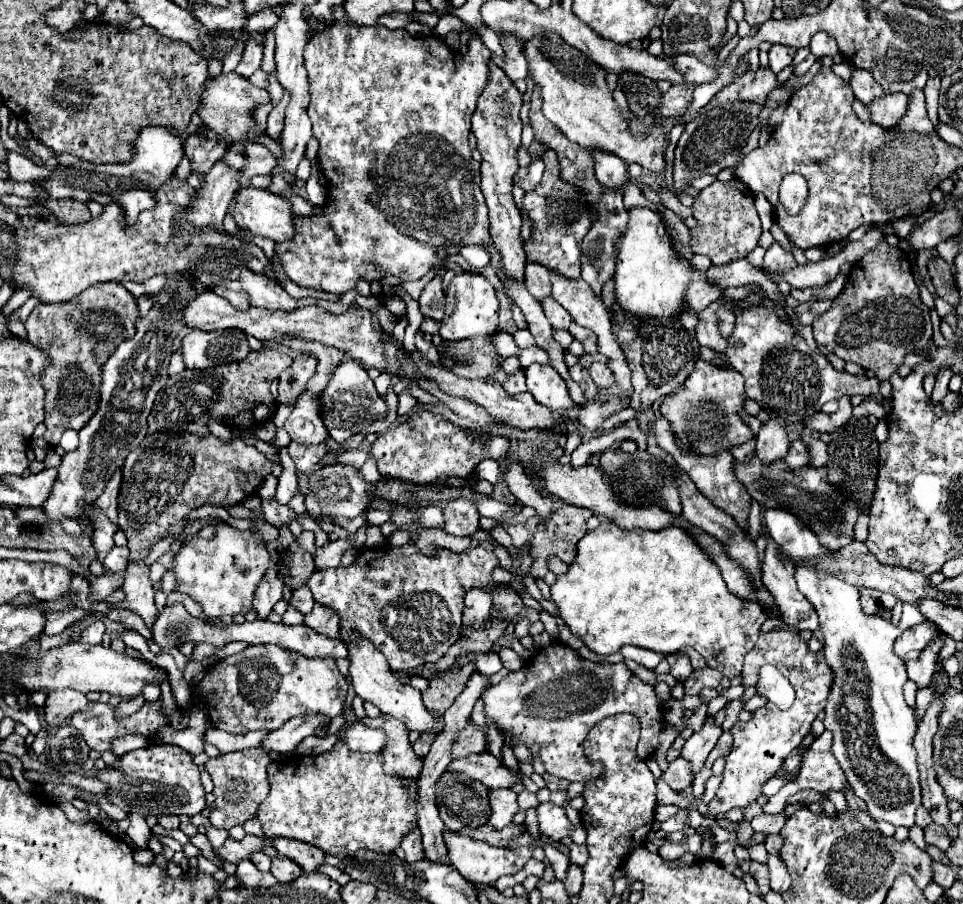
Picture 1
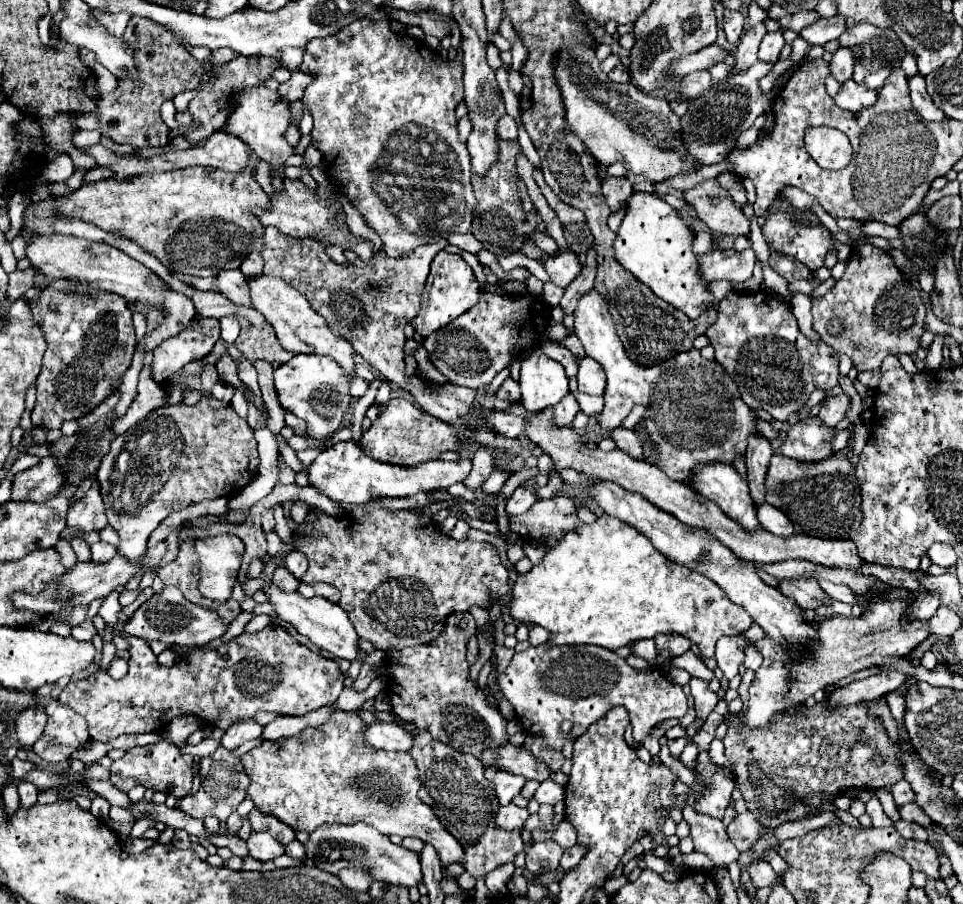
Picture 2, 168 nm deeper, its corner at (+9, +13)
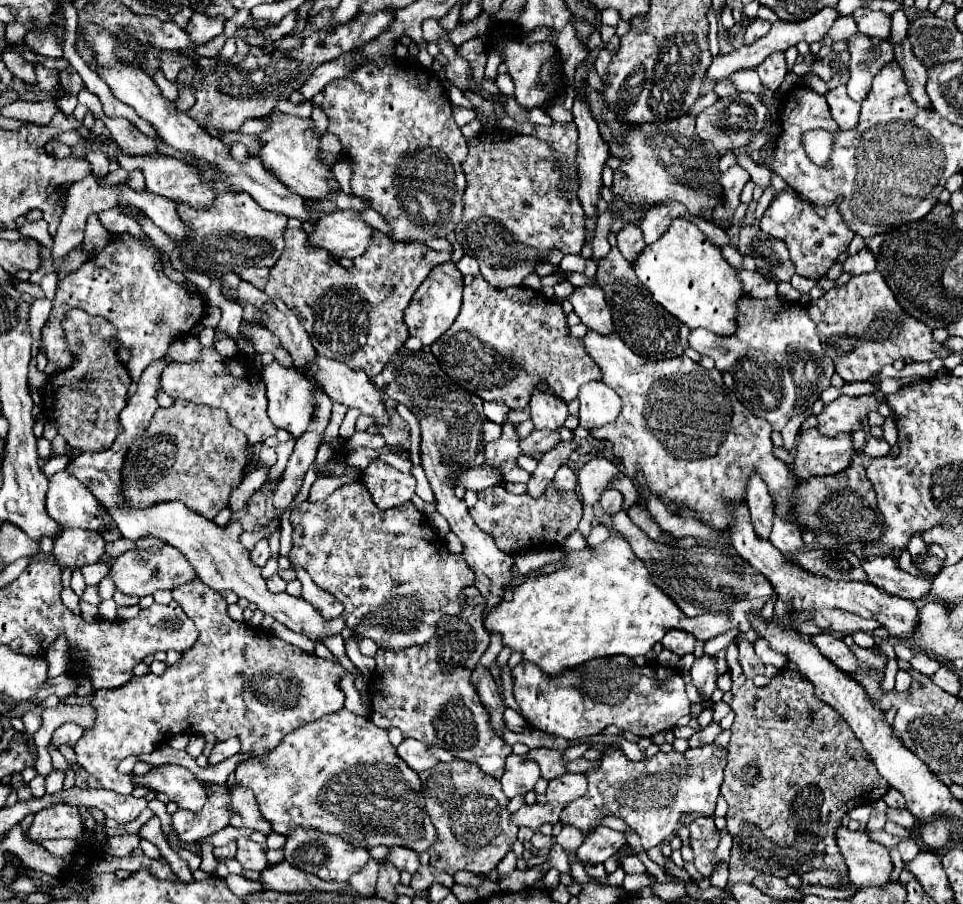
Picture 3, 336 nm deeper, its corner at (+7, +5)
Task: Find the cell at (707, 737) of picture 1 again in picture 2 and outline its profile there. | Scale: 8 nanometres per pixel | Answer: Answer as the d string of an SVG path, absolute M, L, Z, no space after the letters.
M691 677L689 685L691 685L691 695L695 697L695 711L697 711L695 721L705 723L707 715L715 709L715 705L717 705L719 699L717 699L717 695L713 691L709 691L709 687L707 687L707 683L703 679Z

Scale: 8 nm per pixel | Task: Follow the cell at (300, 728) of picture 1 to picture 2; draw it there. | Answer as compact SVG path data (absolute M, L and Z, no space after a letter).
M245 719L245 721L241 721L241 723L237 723L225 731L221 745L225 745L227 749L237 749L241 743L259 737L263 733L263 729L265 729L265 725L259 725L253 719Z

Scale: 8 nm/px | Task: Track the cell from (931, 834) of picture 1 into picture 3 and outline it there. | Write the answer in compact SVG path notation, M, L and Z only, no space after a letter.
M889 807L887 809L887 819L901 825L901 827L905 827L905 829L915 829L917 823L919 823L907 809L891 809Z

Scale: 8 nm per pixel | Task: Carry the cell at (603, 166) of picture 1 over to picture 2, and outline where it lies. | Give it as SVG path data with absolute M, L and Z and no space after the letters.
M605 173L605 177L601 179L601 191L603 191L611 211L617 211L619 205L627 201L633 187L627 181L627 177L611 177L609 173Z

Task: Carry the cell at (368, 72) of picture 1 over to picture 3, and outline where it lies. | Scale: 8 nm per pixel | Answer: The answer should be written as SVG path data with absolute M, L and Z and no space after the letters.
M387 59L383 69L367 63L351 77L331 81L323 91L321 109L329 117L329 129L335 133L347 153L355 161L351 179L353 195L367 199L371 207L381 213L393 227L393 241L425 241L445 237L461 221L465 175L461 163L467 157L467 139L451 117L451 103L441 83L431 83L433 73L415 65Z

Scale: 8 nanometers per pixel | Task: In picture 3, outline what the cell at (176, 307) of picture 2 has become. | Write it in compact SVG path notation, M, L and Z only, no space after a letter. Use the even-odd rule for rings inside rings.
M121 233L75 273L61 279L57 287L51 317L43 327L43 343L47 359L57 363L61 369L69 369L75 363L75 355L69 351L61 329L61 319L69 309L83 309L89 315L101 315L117 327L117 349L125 347L131 351L129 375L137 383L151 361L161 359L177 337L189 333L189 329L200 322L205 301L195 285L171 281L163 273L161 253L157 253L143 239ZM101 279L105 279L105 287L93 287Z

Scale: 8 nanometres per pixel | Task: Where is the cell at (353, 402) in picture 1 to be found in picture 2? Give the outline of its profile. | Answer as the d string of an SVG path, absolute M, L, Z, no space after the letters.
M295 355L291 361L279 365L275 369L275 389L279 395L279 403L301 417L307 423L307 433L315 439L329 439L341 423L343 413L351 405L351 387L353 375L347 375L339 363L333 363L327 355Z

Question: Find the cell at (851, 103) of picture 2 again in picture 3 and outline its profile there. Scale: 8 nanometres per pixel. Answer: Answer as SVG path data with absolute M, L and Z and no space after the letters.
M845 85L831 89L831 91L825 95L825 99L827 99L827 105L829 105L829 109L831 109L833 119L837 121L837 125L839 125L843 131L857 125L861 105L847 95Z

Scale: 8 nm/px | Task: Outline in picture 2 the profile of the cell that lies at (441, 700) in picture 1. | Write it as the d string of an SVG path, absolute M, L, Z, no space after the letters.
M455 611L447 617L441 635L417 647L405 647L401 651L389 649L391 677L387 695L391 711L403 721L415 723L419 729L427 729L437 741L455 747L457 751L479 757L487 747L499 747L509 741L505 725L507 721L499 711L487 705L483 691L469 681L469 663L465 659L467 641L475 635L475 619L469 611Z

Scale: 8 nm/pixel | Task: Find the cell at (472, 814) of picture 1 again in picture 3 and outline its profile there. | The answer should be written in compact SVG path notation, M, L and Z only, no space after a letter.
M455 759L451 763L439 763L433 769L419 773L421 777L421 793L427 803L427 815L437 831L437 841L429 847L429 865L435 869L447 871L453 875L455 871L471 871L471 873L489 873L497 863L511 851L511 845L517 841L517 825L511 821L511 813L507 811L509 799L501 791L501 783L491 775L485 775L475 763Z

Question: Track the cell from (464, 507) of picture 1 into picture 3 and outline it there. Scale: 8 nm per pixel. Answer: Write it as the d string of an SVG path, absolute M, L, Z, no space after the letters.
M505 421L501 425L501 437L495 441L485 443L485 463L491 467L497 467L505 481L517 481L527 483L531 475L515 465L515 459L519 457L519 435L517 425Z

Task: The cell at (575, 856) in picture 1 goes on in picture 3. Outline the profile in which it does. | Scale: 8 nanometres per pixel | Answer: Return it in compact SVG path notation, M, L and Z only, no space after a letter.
M565 825L565 827L561 829L561 833L555 837L555 841L557 841L563 849L577 849L577 847L583 843L583 839L585 839L585 835L583 835L577 827L573 827L573 825Z

